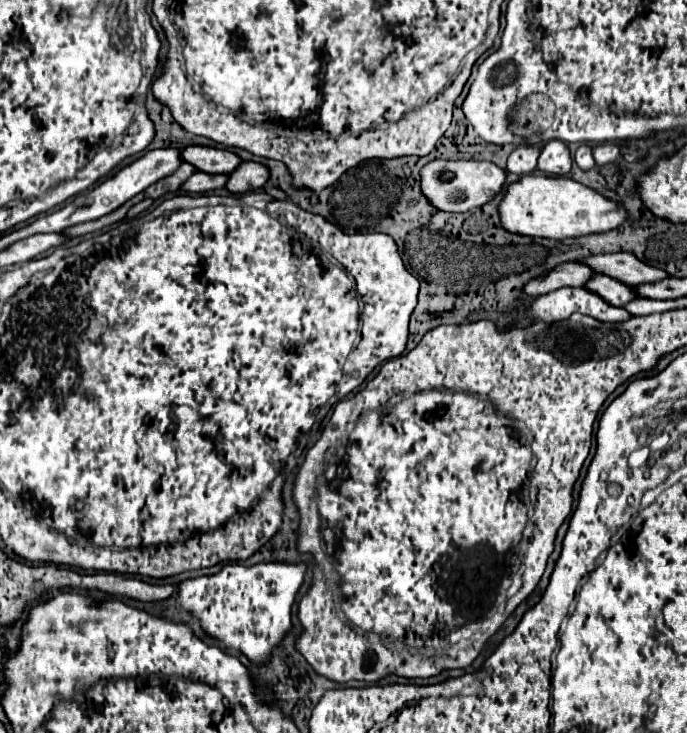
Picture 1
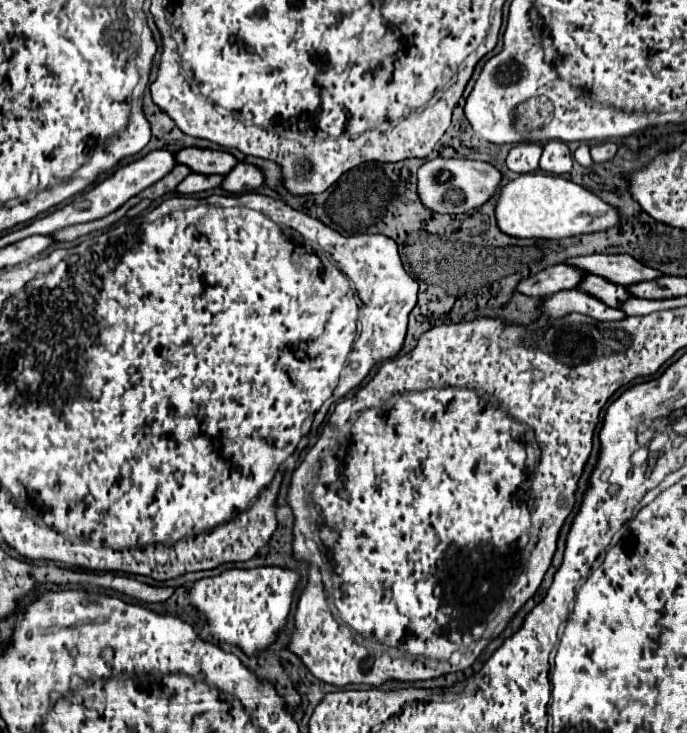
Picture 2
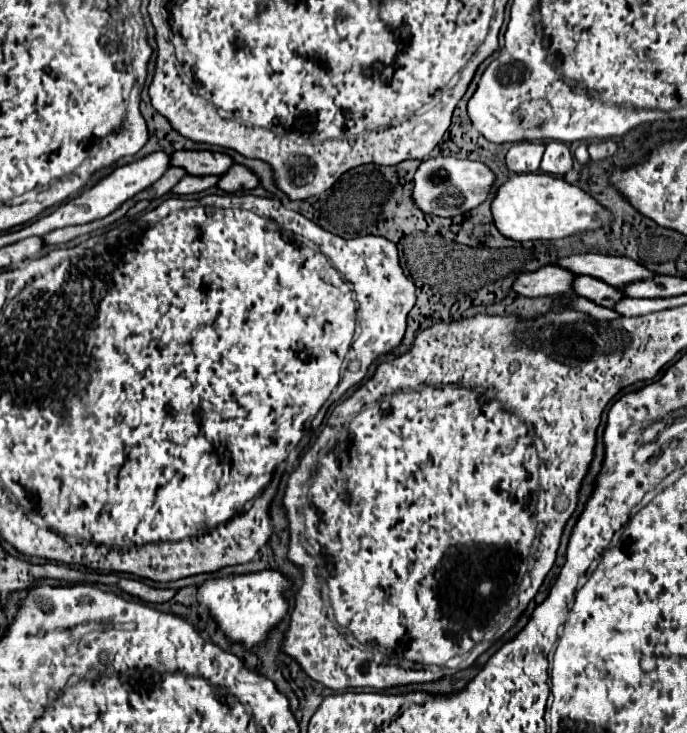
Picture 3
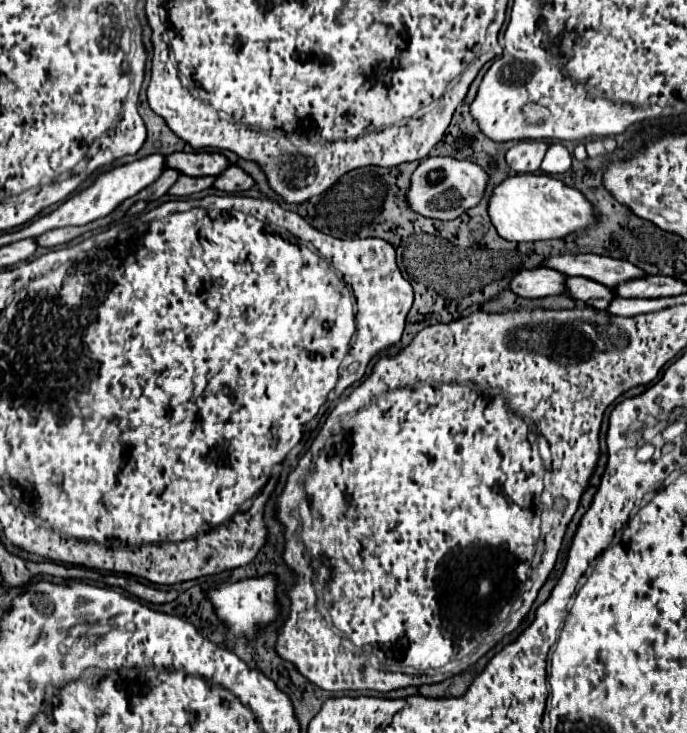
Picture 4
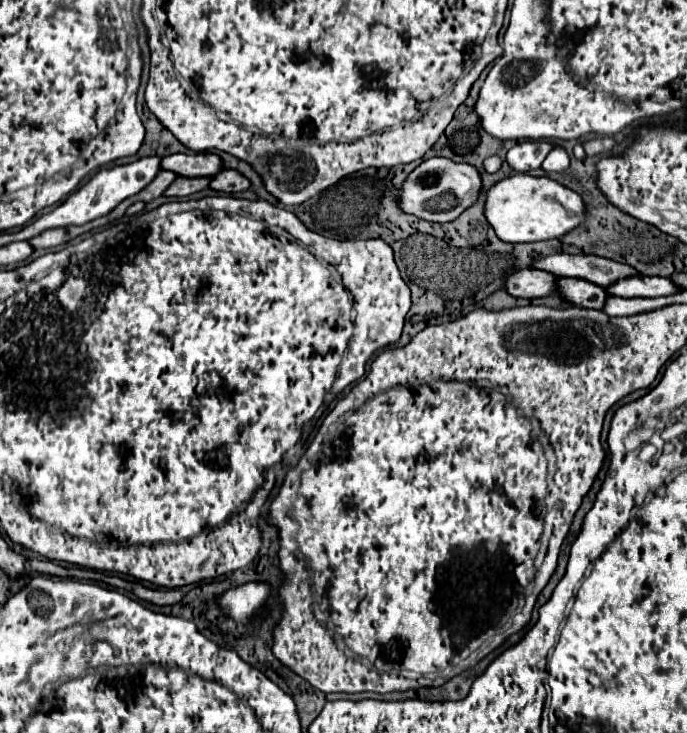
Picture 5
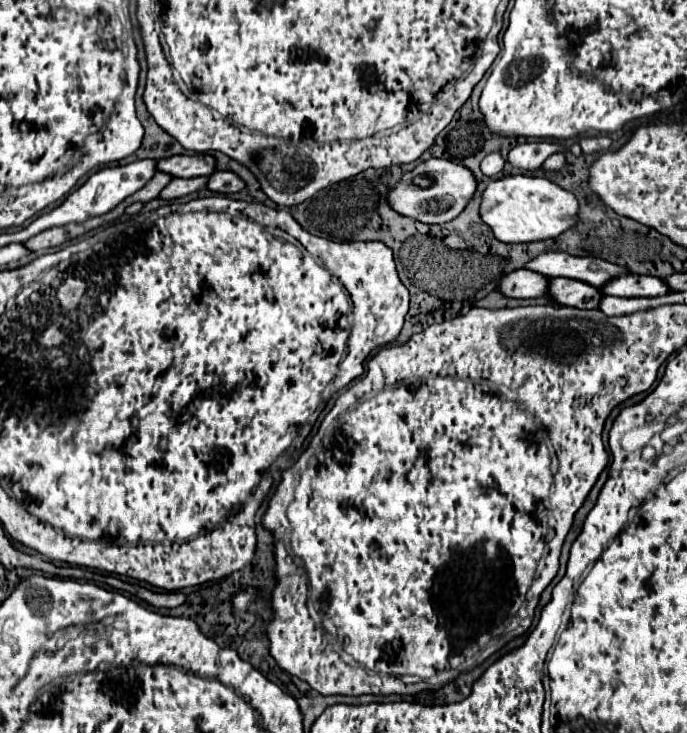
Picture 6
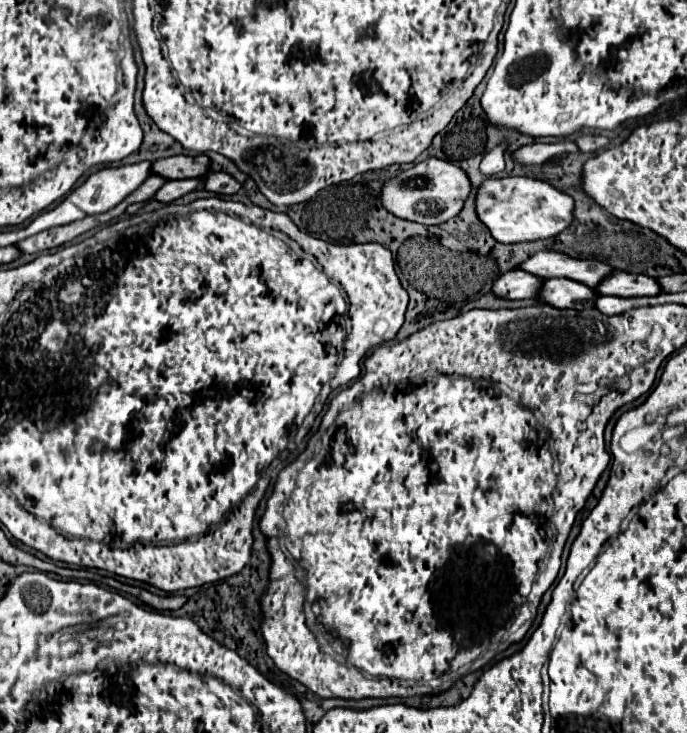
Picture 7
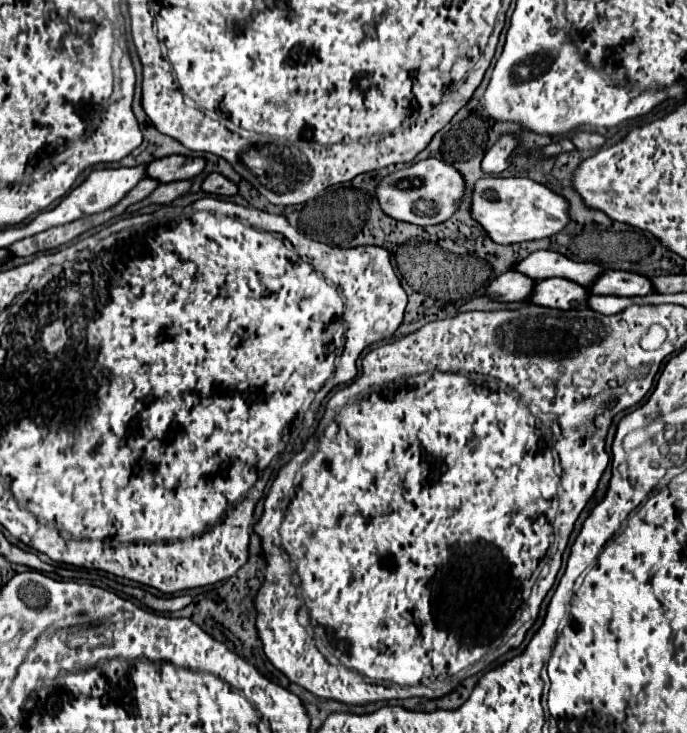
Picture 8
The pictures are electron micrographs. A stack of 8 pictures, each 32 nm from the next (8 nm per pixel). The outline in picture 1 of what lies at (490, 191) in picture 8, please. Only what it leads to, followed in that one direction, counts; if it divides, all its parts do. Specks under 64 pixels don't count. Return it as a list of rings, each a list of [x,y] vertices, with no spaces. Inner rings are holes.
[[[526,174],[520,176],[516,182],[508,184],[502,202],[498,206],[498,214],[500,214],[500,224],[506,232],[532,238],[552,238],[552,240],[608,232],[618,228],[628,218],[622,204],[616,204],[614,200],[600,196],[596,190],[564,176],[554,178],[544,174],[540,176]]]

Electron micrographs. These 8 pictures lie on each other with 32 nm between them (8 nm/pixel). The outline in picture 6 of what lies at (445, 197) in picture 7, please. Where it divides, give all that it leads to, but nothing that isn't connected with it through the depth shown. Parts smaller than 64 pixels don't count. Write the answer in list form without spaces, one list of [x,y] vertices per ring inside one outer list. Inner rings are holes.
[[[430,158],[420,162],[414,170],[406,172],[398,184],[390,186],[386,200],[400,216],[412,216],[424,224],[444,224],[454,220],[466,208],[474,190],[476,180],[468,168],[444,158]]]

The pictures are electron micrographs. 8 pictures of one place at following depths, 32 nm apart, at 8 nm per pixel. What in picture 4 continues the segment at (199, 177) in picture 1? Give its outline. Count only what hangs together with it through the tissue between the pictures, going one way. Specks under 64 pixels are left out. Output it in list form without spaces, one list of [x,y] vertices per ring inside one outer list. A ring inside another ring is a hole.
[[[180,176],[176,184],[168,190],[170,196],[190,196],[196,192],[202,192],[210,188],[214,182],[214,176],[202,176],[202,178],[190,178],[190,176]]]

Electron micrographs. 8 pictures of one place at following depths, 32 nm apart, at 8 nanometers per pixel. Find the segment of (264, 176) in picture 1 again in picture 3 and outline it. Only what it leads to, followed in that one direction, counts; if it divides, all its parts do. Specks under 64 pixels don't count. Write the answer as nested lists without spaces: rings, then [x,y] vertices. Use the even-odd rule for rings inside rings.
[[[232,164],[232,168],[226,170],[226,172],[220,176],[220,180],[218,180],[216,186],[218,186],[220,190],[224,190],[224,192],[234,194],[234,192],[242,192],[242,190],[252,190],[252,188],[256,188],[256,186],[258,186],[258,178],[256,178],[248,168],[240,166],[240,164]]]

